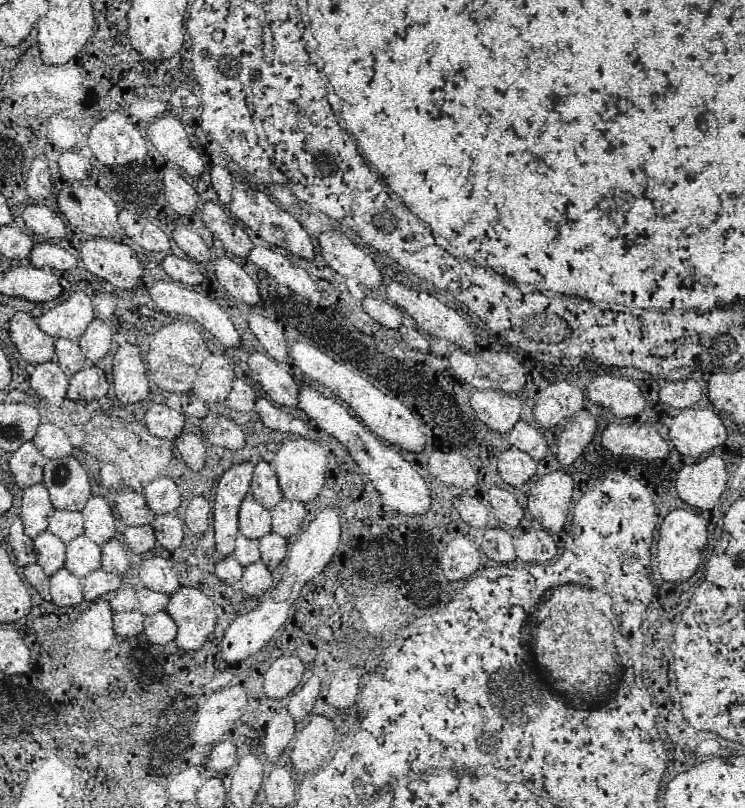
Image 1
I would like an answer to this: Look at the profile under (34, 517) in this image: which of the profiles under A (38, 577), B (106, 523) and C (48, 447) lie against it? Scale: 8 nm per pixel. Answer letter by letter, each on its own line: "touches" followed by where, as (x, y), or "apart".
A: apart
B: apart
C: apart

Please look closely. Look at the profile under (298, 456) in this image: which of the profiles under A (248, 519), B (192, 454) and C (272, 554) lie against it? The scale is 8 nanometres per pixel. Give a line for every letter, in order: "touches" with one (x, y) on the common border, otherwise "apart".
A: apart
B: apart
C: apart

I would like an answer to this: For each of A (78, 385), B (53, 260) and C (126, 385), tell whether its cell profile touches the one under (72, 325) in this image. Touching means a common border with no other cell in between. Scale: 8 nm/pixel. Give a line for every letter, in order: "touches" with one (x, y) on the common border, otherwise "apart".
A: apart
B: apart
C: apart

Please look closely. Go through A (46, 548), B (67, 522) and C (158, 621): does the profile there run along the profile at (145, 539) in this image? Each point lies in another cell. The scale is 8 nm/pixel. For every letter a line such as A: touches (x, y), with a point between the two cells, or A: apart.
A: apart
B: apart
C: apart

